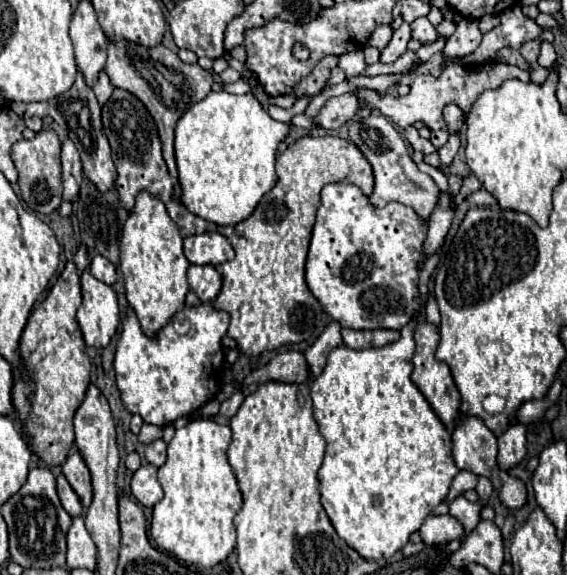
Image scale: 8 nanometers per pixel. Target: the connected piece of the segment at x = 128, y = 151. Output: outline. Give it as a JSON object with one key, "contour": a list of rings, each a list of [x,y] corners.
{"contour":[[[114,89],[112,97],[102,107],[102,123],[104,123],[104,133],[110,141],[112,161],[114,161],[114,167],[116,167],[114,185],[116,185],[116,191],[118,191],[118,201],[126,211],[134,209],[134,201],[136,201],[140,191],[148,191],[152,197],[160,199],[166,205],[168,215],[178,225],[182,237],[200,235],[200,233],[218,229],[216,223],[210,223],[202,217],[192,215],[176,199],[176,193],[174,193],[176,181],[168,173],[166,161],[162,159],[162,143],[160,143],[160,137],[158,137],[156,123],[154,123],[152,115],[148,113],[148,109],[144,107],[144,103],[136,95],[132,95],[130,91],[124,91],[124,89]]]}

